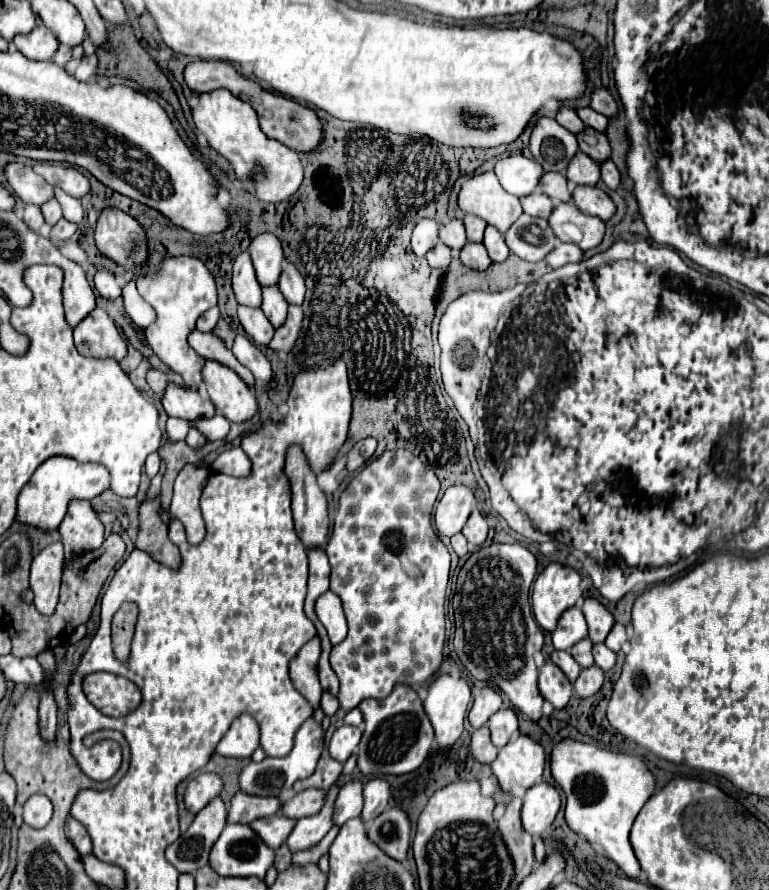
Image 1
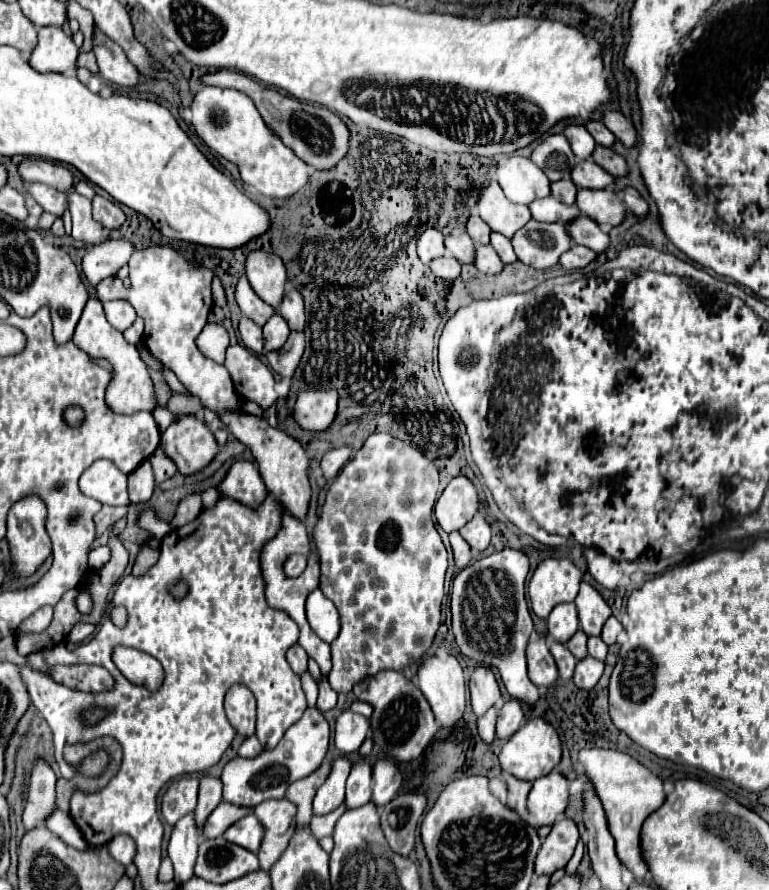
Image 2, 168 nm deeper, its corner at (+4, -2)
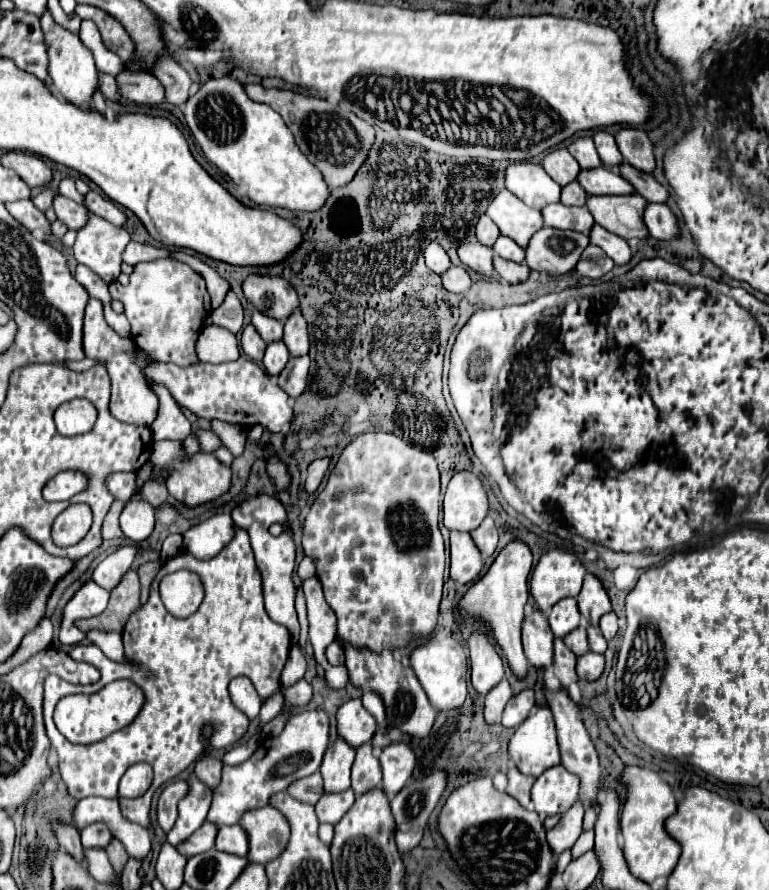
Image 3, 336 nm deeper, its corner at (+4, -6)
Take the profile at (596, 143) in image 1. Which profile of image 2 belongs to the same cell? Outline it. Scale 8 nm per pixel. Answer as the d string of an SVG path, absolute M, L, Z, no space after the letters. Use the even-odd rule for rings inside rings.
M595 145L597 149L591 153L591 159L599 165L599 167L603 167L609 175L613 175L613 177L617 177L617 175L625 175L625 171L627 171L627 163L625 163L625 159L621 157L621 155L617 155L613 149L609 149L609 147L603 147L603 145Z

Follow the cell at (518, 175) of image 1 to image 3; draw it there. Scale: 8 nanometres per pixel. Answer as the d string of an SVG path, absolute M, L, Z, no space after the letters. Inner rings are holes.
M519 161L507 167L505 175L507 189L517 195L527 207L543 209L551 203L559 203L561 187L543 171L541 165Z

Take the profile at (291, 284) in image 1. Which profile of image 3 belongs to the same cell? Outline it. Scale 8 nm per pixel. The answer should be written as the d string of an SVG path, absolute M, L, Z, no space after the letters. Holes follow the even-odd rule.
M299 309L285 321L283 343L287 345L291 357L299 357L299 355L307 355L309 353L307 323L305 323L305 319L303 319L303 315L301 315Z

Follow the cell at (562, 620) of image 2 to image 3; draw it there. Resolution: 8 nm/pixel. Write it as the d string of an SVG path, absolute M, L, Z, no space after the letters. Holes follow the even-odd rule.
M561 599L555 603L555 607L549 613L549 625L555 637L565 637L569 631L573 631L581 621L581 615L577 611L577 601L571 599Z

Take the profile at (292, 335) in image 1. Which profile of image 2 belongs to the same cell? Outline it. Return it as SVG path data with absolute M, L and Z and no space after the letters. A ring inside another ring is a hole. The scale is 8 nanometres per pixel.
M291 331L287 343L279 351L265 353L265 357L267 357L269 365L273 367L273 371L277 371L283 377L291 377L303 355L303 349L305 349L303 331Z

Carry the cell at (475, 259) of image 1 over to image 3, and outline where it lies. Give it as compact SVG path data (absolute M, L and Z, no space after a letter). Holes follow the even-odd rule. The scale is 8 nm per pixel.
M495 257L493 263L495 263L495 275L501 281L521 283L521 281L529 279L531 269L527 267L527 263L515 263L515 261L507 261L507 259L501 259L501 257Z

